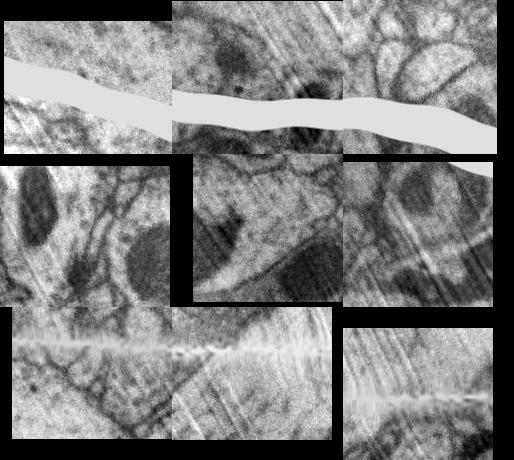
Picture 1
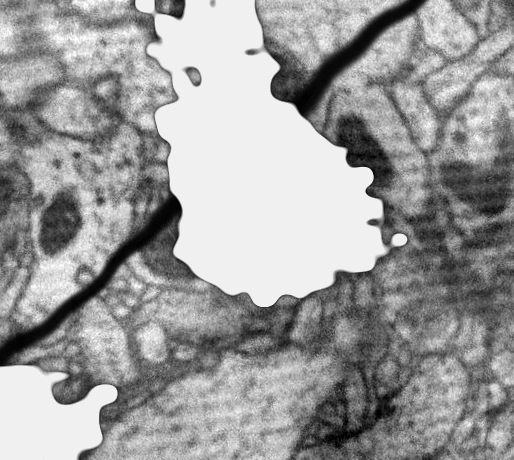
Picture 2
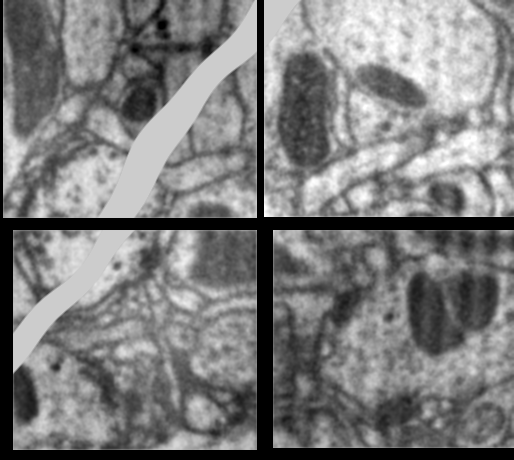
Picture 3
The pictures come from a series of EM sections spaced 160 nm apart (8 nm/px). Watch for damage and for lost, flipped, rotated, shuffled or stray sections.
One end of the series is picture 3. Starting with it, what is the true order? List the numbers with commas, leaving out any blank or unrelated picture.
3, 2, 1

